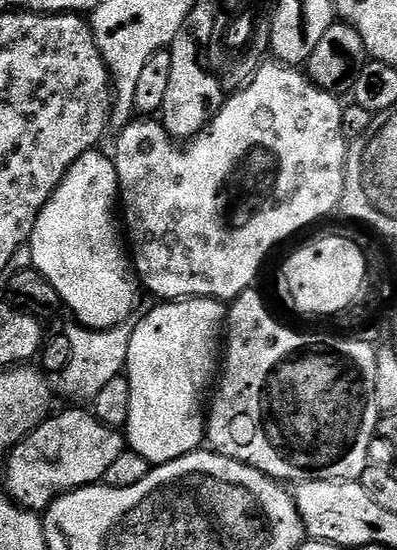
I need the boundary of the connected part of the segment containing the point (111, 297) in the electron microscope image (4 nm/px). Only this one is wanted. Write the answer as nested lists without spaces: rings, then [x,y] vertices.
[[[101,149],[83,153],[83,157],[79,157],[79,161],[71,165],[71,169],[39,213],[33,236],[27,244],[31,249],[33,267],[40,275],[47,277],[47,281],[51,281],[51,285],[59,293],[64,310],[69,310],[78,324],[91,330],[106,330],[126,322],[137,303],[139,283],[135,278],[135,267],[123,242],[122,232],[119,227],[117,232],[117,227],[113,224],[113,210],[116,212],[118,207],[116,162],[110,156],[108,159]]]

